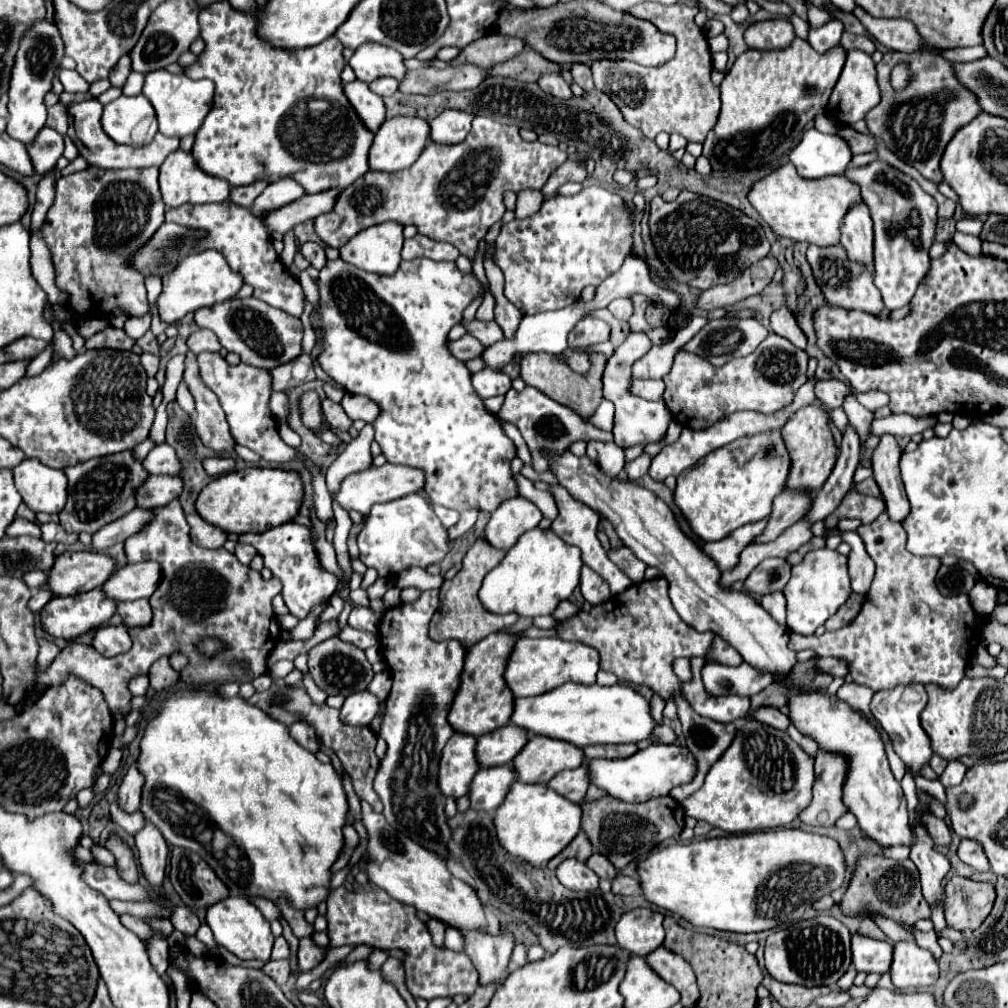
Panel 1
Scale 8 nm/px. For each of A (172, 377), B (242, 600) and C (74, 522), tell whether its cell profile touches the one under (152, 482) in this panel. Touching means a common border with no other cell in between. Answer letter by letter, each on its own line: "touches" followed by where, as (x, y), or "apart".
A: apart
B: touches (165, 504)
C: touches (136, 489)

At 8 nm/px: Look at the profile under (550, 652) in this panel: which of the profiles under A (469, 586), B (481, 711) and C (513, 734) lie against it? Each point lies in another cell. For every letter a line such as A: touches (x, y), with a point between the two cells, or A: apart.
A: apart
B: touches (504, 670)
C: apart

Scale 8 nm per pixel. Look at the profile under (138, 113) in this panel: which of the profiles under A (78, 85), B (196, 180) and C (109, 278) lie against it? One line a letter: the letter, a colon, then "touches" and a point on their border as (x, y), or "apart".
A: apart
B: apart
C: apart

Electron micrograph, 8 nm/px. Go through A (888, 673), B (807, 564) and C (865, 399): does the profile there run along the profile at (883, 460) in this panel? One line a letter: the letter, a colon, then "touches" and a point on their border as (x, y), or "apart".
A: touches (891, 518)
B: apart
C: apart

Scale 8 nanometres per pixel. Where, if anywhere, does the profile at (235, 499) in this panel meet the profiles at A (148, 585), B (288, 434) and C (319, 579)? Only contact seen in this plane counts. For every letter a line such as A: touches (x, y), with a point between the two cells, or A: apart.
A: apart
B: apart
C: touches (265, 530)

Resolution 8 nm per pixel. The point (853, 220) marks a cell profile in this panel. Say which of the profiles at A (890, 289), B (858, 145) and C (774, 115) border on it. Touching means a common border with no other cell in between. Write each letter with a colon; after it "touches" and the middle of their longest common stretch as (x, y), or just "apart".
A: touches (873, 233)
B: apart
C: apart

